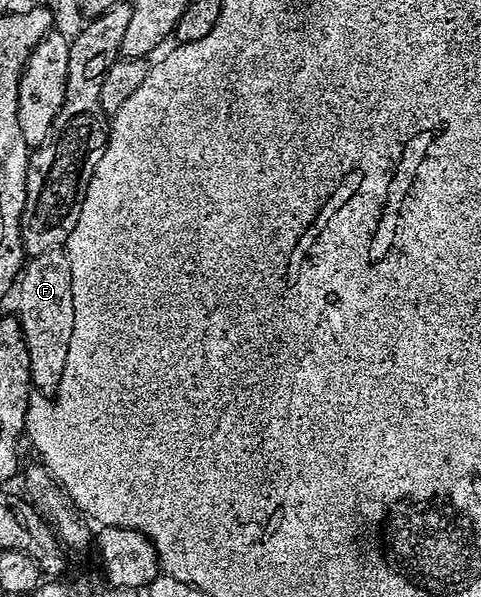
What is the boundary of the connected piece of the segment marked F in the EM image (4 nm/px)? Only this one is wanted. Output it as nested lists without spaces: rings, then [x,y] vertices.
[[[54,248],[53,250],[45,250],[45,254],[37,254],[30,257],[23,265],[23,271],[17,281],[17,292],[19,288],[19,309],[17,315],[19,317],[19,325],[23,328],[25,334],[25,344],[29,350],[29,370],[31,371],[31,382],[36,389],[54,390],[59,387],[61,382],[61,374],[65,374],[65,357],[69,354],[69,338],[73,338],[73,290],[71,289],[71,263],[63,248]]]

